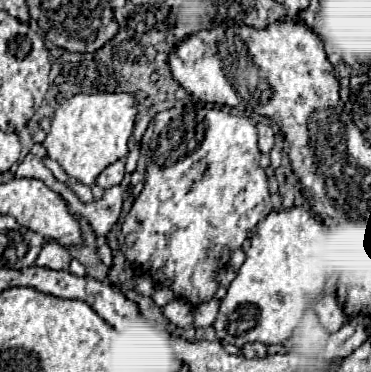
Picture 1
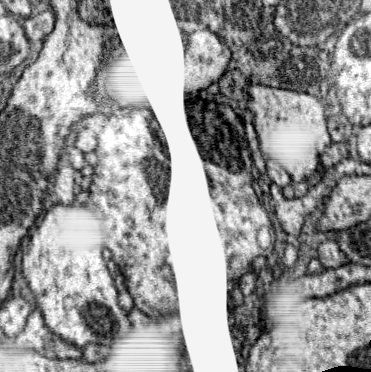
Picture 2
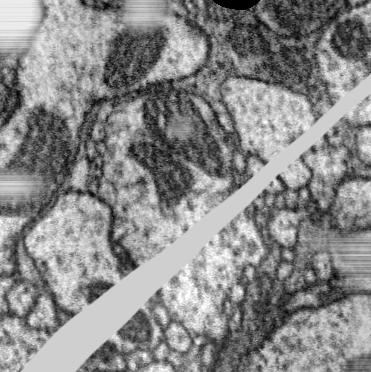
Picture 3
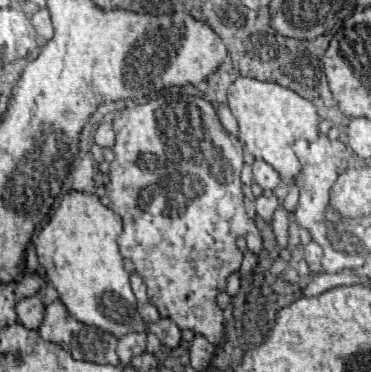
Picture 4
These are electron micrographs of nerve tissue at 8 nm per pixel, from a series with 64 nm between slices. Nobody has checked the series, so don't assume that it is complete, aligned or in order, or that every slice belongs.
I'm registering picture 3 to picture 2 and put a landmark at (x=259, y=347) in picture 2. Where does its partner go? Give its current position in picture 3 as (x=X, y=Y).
(x=249, y=358)

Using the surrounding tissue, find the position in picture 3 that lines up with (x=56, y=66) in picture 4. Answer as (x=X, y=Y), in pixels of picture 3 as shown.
(x=46, y=56)

